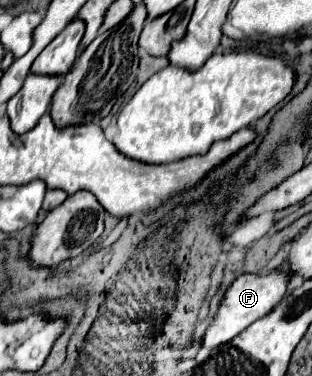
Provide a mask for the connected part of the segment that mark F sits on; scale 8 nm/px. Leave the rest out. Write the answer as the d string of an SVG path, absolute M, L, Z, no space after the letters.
M270 271L268 275L240 275L224 293L216 319L214 323L206 329L204 337L202 337L202 347L214 349L222 343L228 343L230 339L234 339L236 335L240 335L248 325L252 325L256 319L268 315L268 311L272 311L272 307L276 307L276 303L280 303L280 299L284 299L286 289L290 285L290 275L284 271Z

